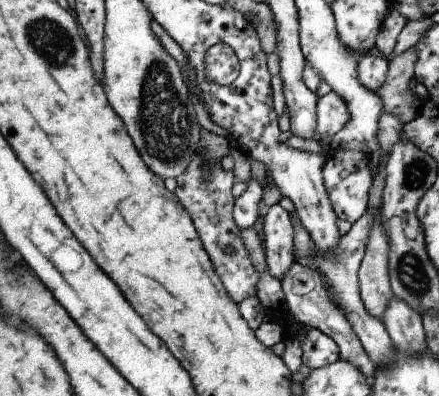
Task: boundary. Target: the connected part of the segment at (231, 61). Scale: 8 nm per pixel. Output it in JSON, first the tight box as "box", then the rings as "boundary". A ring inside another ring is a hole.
{"box":[206,44,241,86],"boundary":[[[217,44],[206,59],[208,78],[220,86],[233,86],[241,75],[240,55],[232,45]]]}

